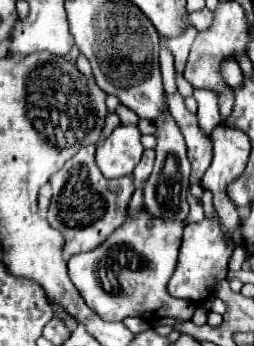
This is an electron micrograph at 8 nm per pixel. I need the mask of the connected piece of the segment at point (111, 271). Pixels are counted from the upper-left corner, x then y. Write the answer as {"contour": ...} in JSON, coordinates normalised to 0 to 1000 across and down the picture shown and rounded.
{"contour":[[[563,595],[531,624],[500,613],[492,642],[445,676],[429,676],[413,699],[350,728],[272,746],[272,803],[327,855],[335,879],[406,925],[453,931],[500,913],[579,925],[681,913],[713,931],[752,925],[768,879],[673,861],[657,850],[657,815],[697,763],[720,659],[720,636],[626,636]]]}

